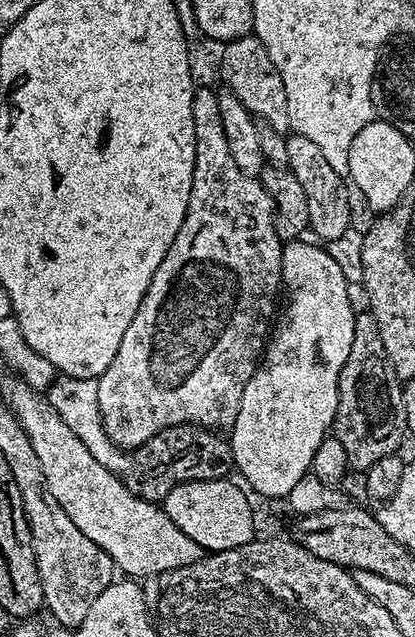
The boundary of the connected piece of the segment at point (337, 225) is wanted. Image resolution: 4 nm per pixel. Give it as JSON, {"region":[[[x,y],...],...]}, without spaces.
{"region":[[[292,133],[287,136],[286,157],[288,170],[294,173],[294,177],[298,177],[303,191],[306,192],[306,205],[310,205],[308,226],[311,234],[316,234],[317,236],[313,236],[320,241],[342,237],[342,233],[346,233],[353,226],[352,203],[348,200],[349,188],[345,180],[338,173],[334,173],[334,168],[327,163],[322,149],[318,149],[318,145],[314,145],[314,141],[310,141],[305,135]]]}

